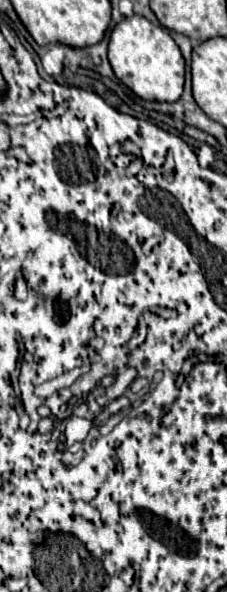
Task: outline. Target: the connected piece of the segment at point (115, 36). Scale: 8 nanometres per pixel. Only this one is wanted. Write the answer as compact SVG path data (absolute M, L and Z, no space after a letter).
M144 16L124 18L110 34L108 60L114 74L140 98L156 102L176 102L184 92L186 62L178 44L160 26L148 22Z

